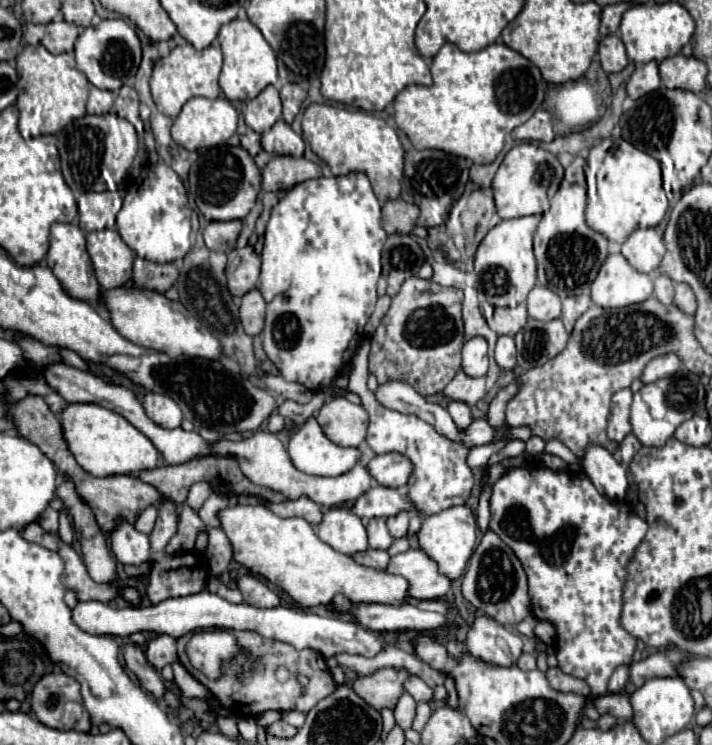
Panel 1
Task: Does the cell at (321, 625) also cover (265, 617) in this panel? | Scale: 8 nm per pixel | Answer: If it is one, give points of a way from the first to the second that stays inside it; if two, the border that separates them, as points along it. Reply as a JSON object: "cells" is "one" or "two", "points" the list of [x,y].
{"cells":"one","points":[[293,624]]}

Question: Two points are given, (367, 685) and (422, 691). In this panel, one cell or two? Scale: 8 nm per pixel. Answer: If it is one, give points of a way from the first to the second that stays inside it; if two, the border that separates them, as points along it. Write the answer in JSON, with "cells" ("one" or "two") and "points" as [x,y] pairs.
{"cells":"two","points":[[404,691],[404,683],[406,682],[406,679],[409,678],[410,675]]}

